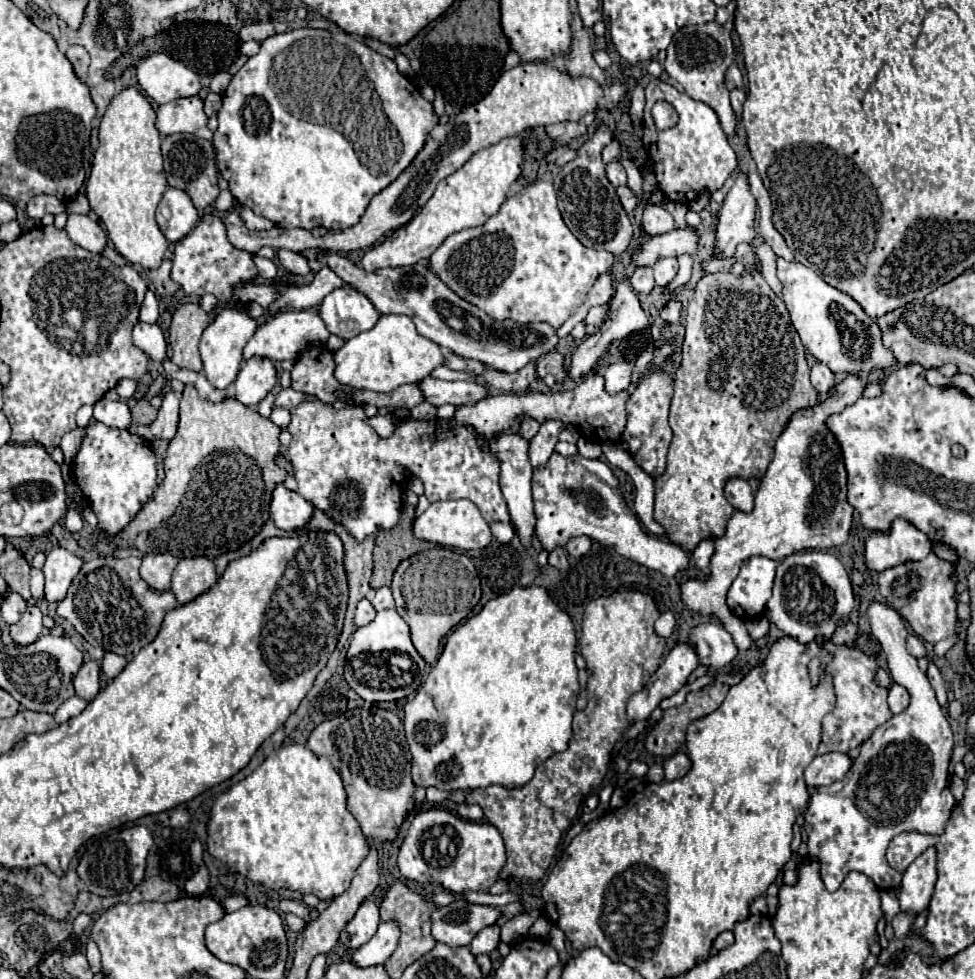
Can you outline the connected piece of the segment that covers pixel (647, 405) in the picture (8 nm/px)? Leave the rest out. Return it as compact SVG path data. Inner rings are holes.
M655 371L639 381L635 391L627 401L627 427L623 433L623 441L629 443L629 453L635 463L645 469L651 477L659 477L665 471L667 445L671 443L671 427L667 423L669 401L673 399L673 381L669 373Z

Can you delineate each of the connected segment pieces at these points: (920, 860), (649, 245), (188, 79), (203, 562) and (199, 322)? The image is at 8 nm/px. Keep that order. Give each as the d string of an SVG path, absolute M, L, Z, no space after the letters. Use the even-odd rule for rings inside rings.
M927 847L905 871L899 903L903 911L921 913L927 909L937 881L937 849Z
M681 227L673 229L665 235L657 235L653 239L647 239L641 249L633 255L633 263L643 267L643 265L653 265L661 257L679 257L683 253L695 255L699 249L699 233L693 227Z
M155 53L143 59L137 65L137 79L147 97L157 105L179 97L191 97L201 91L199 75L165 53Z
M189 557L189 559L179 559L175 571L173 571L173 581L171 581L171 591L175 593L177 601L189 603L203 591L211 589L217 581L215 565L207 557Z
M183 303L175 309L169 327L169 345L173 349L171 361L175 365L191 371L203 369L199 357L199 339L209 321L209 315L197 303Z

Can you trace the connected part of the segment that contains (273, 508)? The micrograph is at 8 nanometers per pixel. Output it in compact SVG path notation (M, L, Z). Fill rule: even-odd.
M277 483L271 493L269 515L271 519L275 519L275 525L279 529L295 531L307 525L313 515L313 505L297 491L289 491L283 483Z

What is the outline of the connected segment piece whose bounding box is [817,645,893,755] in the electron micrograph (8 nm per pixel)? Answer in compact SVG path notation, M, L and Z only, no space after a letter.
M829 645L829 651L833 653L833 661L829 663L829 673L833 675L833 685L835 685L835 695L837 695L837 705L835 709L825 715L823 721L823 739L819 745L819 755L839 751L839 753L849 753L851 749L859 747L863 741L867 741L879 725L889 721L893 715L887 705L887 689L879 687L873 683L877 663L869 655L865 655L859 649L853 647L837 647Z

